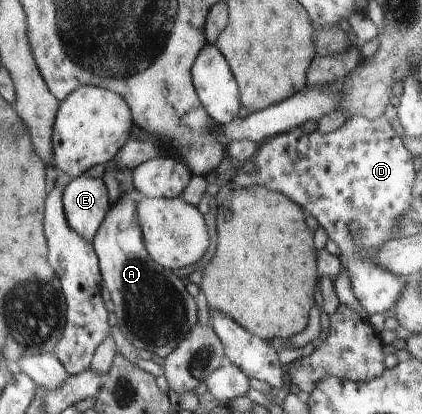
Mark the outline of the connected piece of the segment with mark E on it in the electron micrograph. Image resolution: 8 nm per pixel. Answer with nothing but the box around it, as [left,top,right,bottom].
[62,173,111,242]

